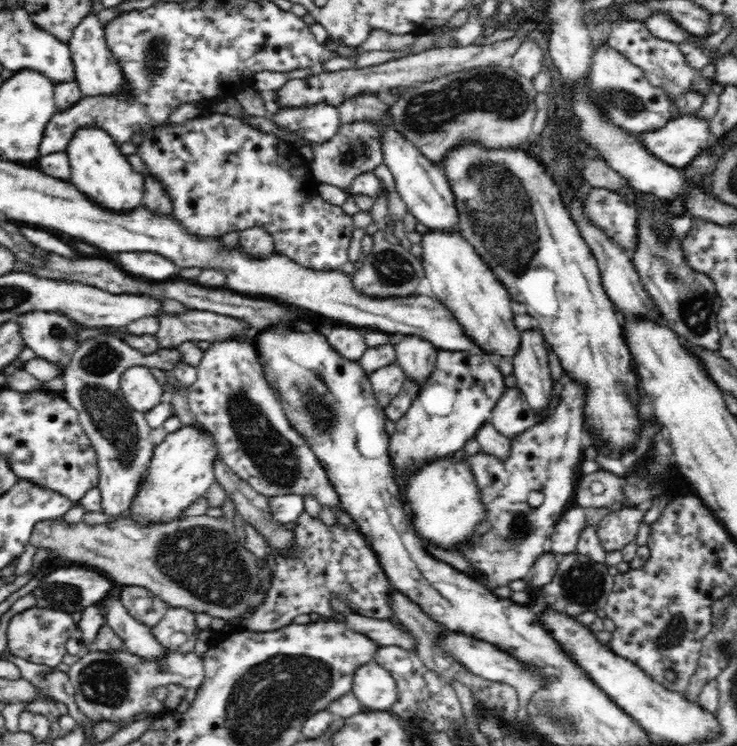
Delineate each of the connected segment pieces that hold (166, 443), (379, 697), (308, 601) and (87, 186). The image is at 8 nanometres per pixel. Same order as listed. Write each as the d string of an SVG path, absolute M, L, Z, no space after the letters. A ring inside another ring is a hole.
M183 425L180 430L170 432L166 439L154 448L154 456L149 464L148 479L140 487L136 496L133 498L129 510L130 519L144 522L163 522L175 521L183 518L185 510L200 497L208 492L210 485L216 481L214 466L216 464L219 451L217 440L212 433L204 428L198 428L198 425Z
M375 660L357 668L351 690L365 710L390 711L397 700L393 676Z
M300 512L296 519L294 538L290 542L292 554L288 558L282 554L270 554L262 563L268 564L272 570L270 590L265 592L262 604L257 606L252 616L242 618L240 626L254 632L270 632L292 624L299 614L316 612L322 617L339 611L337 616L345 616L346 613L336 602L342 602L351 611L365 617L395 618L392 605L394 588L359 531L354 531L344 522L326 526L308 512Z
M84 125L76 129L67 141L65 153L69 158L71 183L99 205L107 209L126 210L143 204L145 174L133 167L106 129L99 125Z

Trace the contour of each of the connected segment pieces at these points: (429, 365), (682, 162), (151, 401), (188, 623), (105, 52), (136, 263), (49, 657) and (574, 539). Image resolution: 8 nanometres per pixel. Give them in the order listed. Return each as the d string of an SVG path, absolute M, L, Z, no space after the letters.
M403 335L396 338L395 351L397 362L405 378L418 381L418 385L424 386L427 377L434 372L437 358L436 346L429 340L416 335Z
M690 115L670 119L657 131L641 133L640 139L654 156L679 169L689 166L715 140L708 120Z
M131 365L121 374L121 391L132 410L145 413L164 400L158 380L146 365Z
M169 607L164 618L151 631L160 644L185 653L194 650L201 629L196 625L194 612L184 607Z
M90 12L88 16L84 16L80 20L80 24L74 28L67 43L71 52L76 81L83 94L112 94L124 84L120 68L115 62L114 55L111 54L110 49L107 47L104 28L94 12Z
M119 252L117 266L132 278L148 282L176 279L180 269L169 258L153 252Z
M34 606L14 614L8 622L6 632L6 650L10 653L30 662L56 667L62 662L64 654L67 653L66 642L78 635L78 628L71 614Z
M576 503L570 505L556 523L554 533L549 537L548 550L556 556L577 552L575 548L586 524L584 508Z

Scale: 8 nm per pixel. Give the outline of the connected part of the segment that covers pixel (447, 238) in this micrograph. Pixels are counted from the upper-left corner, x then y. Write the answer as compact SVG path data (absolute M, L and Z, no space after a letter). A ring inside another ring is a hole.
M430 229L422 236L422 260L425 277L428 278L432 292L438 299L447 305L454 316L460 321L462 328L469 333L480 350L494 355L496 358L503 356L514 356L519 349L521 341L521 331L516 328L513 321L513 312L510 307L511 296L506 287L498 282L495 272L489 267L484 259L475 251L475 248L466 240L462 233L454 230Z

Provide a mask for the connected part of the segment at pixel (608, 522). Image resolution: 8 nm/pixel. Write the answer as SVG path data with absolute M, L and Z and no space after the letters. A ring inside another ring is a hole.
M637 506L611 510L596 528L602 549L606 553L616 552L616 550L622 550L626 544L634 542L644 515L644 511Z

